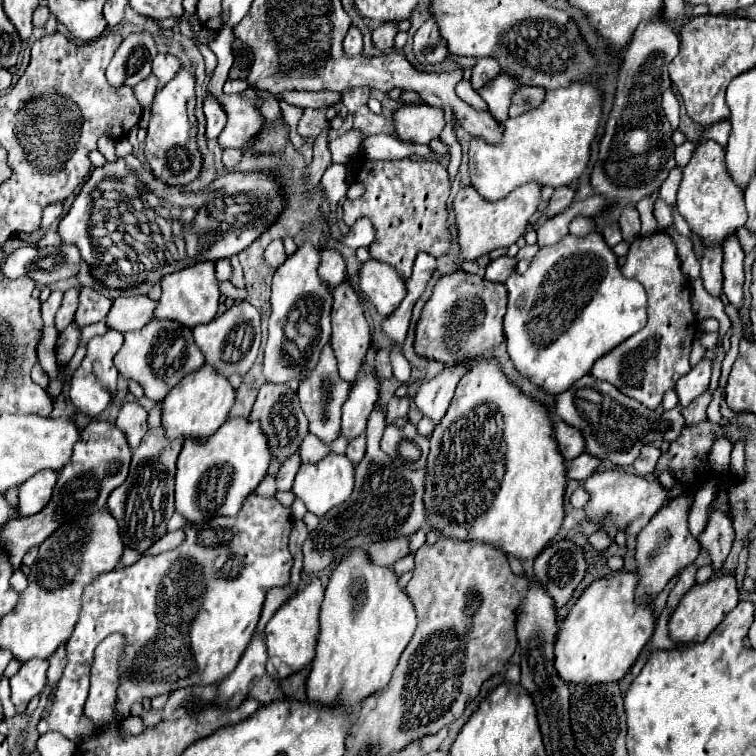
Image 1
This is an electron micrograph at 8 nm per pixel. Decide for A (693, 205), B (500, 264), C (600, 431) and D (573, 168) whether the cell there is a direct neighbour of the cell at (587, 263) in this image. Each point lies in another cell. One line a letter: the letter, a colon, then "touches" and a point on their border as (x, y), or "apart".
A: apart
B: touches (511, 273)
C: touches (572, 384)
D: apart

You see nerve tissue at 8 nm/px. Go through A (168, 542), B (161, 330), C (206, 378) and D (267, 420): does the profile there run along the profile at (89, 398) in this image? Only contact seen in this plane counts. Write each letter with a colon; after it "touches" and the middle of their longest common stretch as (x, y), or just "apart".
A: apart
B: touches (117, 353)
C: apart
D: apart

